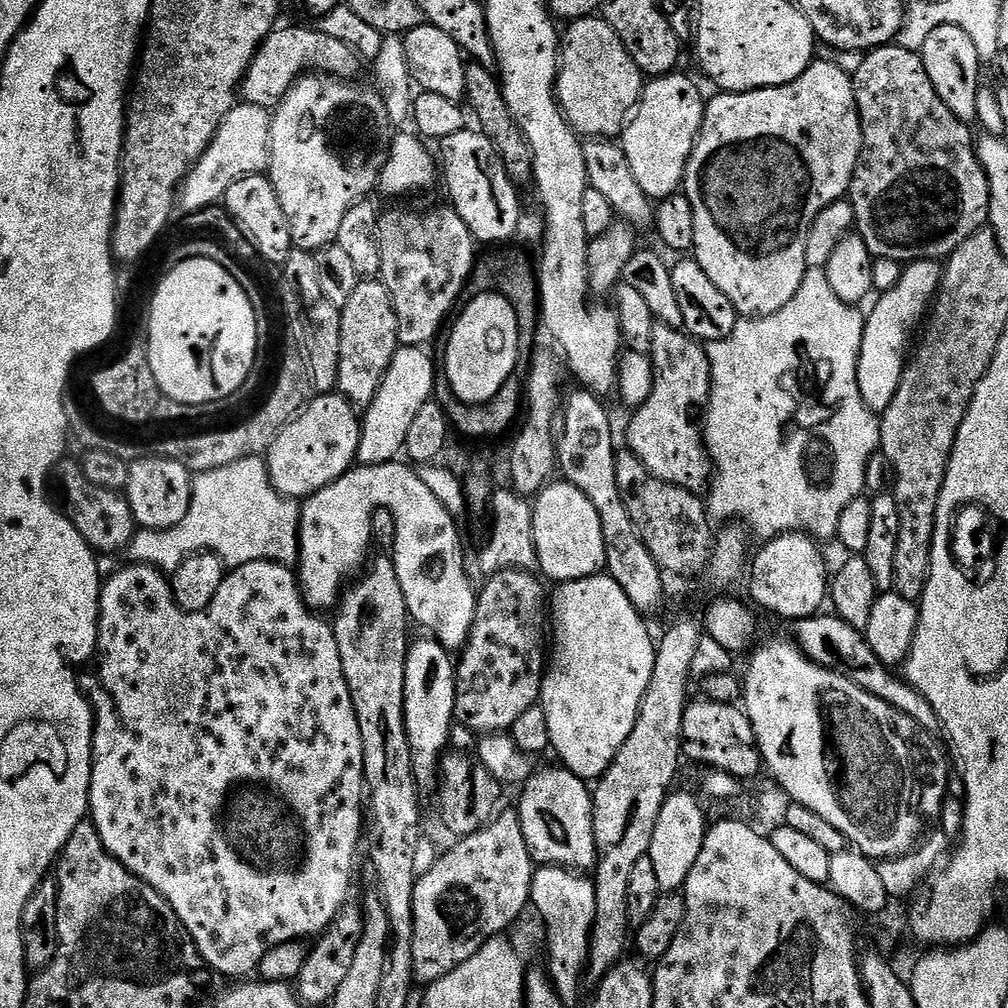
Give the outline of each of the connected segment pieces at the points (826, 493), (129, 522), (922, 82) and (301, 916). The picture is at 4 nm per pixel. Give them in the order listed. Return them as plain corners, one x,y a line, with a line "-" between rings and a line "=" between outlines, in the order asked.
809,268
802,278
798,294
794,294
794,298
790,298
790,302
786,302
782,310
778,310
773,316
737,319
734,330
726,338
707,341
712,371
712,396
708,400
706,415
702,420
702,431
712,471
706,504
713,517
721,516
724,522
739,522
753,537
761,536
761,541
764,542
784,532
806,532
817,541
825,542
824,540
831,541
835,537
842,510
846,510
846,506
850,506
854,498
865,495
864,483
868,480
868,463
871,462
872,455
877,455
880,446
880,416
868,409
858,390
856,363
862,350
866,319
865,313
860,311
857,305
847,304
842,298
838,298
838,294
834,294
830,278
826,278
823,268
=
61,463
58,468
60,488
64,491
62,508
68,520
76,527
78,534
82,534
85,542
97,553
123,553
132,540
132,535
138,531
136,519
128,505
127,495
111,492
108,488
94,486
94,482
90,482
84,477
79,463
68,463
=
899,43
883,44
880,48
872,49
865,55
858,70
851,73
851,78
854,86
854,98
860,115
860,125
862,126
862,150
847,195
847,199
852,201
852,209
856,215
855,231
866,242
873,257
885,256
901,262
943,261
951,256
954,250
958,250
958,246
962,246
962,242
966,242
966,238
970,238
970,234
974,234
979,228
988,224
990,182
986,178
984,168
980,165
979,158
976,157
974,135
972,136
971,130
968,129
971,127
965,121
958,119
950,110
950,106
946,106
946,102
942,102
942,98
938,98
938,90
934,90
934,82
930,82
930,74
926,74
926,66
922,62
919,52
911,52
906,48
901,48
=
259,560
259,561
258,561
258,562
250,562
250,563
249,563
249,564
244,564
244,565
242,565
242,567
240,567
240,568
234,568
234,569
231,569
231,571
229,571
229,572
228,572
228,573
227,573
227,575
225,575
225,577
224,577
224,581
223,581
223,582
222,582
222,586
218,586
218,594
214,594
214,598
213,598
213,599
212,599
212,601
211,601
211,602
210,602
210,606
209,606
209,607
208,607
208,608
207,608
207,610
206,610
206,611
205,611
205,612
183,612
183,611
182,611
182,610
181,610
181,609
180,609
180,607
178,607
178,606
177,606
177,604
176,604
176,600
175,600
175,598
174,598
174,597
172,597
172,585
171,585
171,583
170,583
170,580
169,580
169,577
168,577
168,576
167,576
167,575
165,575
165,573
163,573
163,572
161,572
161,571
160,571
160,569
158,569
158,568
152,568
152,567
150,567
150,566
149,566
149,564
128,564
128,565
127,565
127,566
120,566
120,567
117,567
117,569
116,569
116,571
115,571
115,572
113,572
113,573
111,573
111,575
109,575
109,576
108,576
108,577
107,577
107,579
105,579
105,580
104,580
104,581
103,581
103,584
102,584
102,587
101,587
101,590
100,590
100,642
99,642
99,645
98,645
98,657
99,657
99,656
100,656
100,684
101,684
101,686
102,686
102,687
104,687
104,692
105,692
105,694
106,694
106,695
108,695
108,701
106,701
106,702
105,702
105,704
104,704
104,705
102,705
102,706
101,706
101,708
100,708
100,705
99,705
99,707
97,707
97,708
96,708
96,709
95,709
95,712
94,712
94,719
95,719
95,721
96,721
96,725
95,725
95,726
94,726
94,730
93,730
93,731
92,731
92,781
91,781
91,782
90,782
90,798
89,798
89,799
88,799
88,806
89,806
89,809
90,809
90,822
91,822
91,823
92,823
92,824
93,824
93,825
95,825
95,827
96,827
96,829
97,829
97,830
98,830
98,834
99,834
99,835
100,835
100,837
101,837
101,838
102,838
102,842
103,842
103,843
104,843
104,845
105,845
105,846
106,846
106,850
107,850
107,851
108,851
108,853
109,853
109,854
111,854
111,855
112,855
112,856
113,856
113,858
114,858
114,859
116,859
116,860
117,860
117,861
118,861
118,862
122,862
122,866
126,866
126,870
130,870
130,871
131,871
131,872
133,872
133,874
134,874
134,875
136,875
136,876
137,876
137,877
138,877
138,878
142,878
142,882
146,882
146,883
147,883
147,884
149,884
149,885
150,885
150,886
154,886
154,890
158,890
158,894
162,894
162,898
166,898
166,902
167,902
167,903
168,903
168,905
170,905
170,906
171,906
171,908
172,908
172,909
173,909
173,910
174,910
174,914
178,914
178,918
179,918
179,919
180,919
180,921
181,921
181,922
182,922
182,926
186,926
186,930
187,930
187,931
188,931
188,933
189,933
189,934
190,934
190,938
191,938
191,939
192,939
192,940
193,940
193,941
194,941
194,943
195,943
195,944
196,944
196,948
197,948
197,949
198,949
198,950
199,950
199,951
200,951
200,960
201,960
201,961
203,961
203,963
205,963
205,962
206,962
206,963
208,963
208,964
209,964
209,966
210,966
210,967
212,967
212,968
213,968
213,970
214,970
214,971
216,971
216,972
221,972
221,974
222,974
222,975
224,975
224,976
240,976
240,977
236,977
236,978
244,978
244,977
247,977
247,976
244,976
244,975
246,975
246,974
247,974
247,972
253,972
253,973
255,973
255,972
256,972
256,971
257,971
257,969
259,969
259,966
260,966
260,963
261,963
261,962
262,962
262,958
263,958
263,957
264,957
264,955
266,955
266,953
267,953
267,952
268,952
268,951
269,951
269,950
270,950
270,949
272,949
272,948
273,948
273,947
274,947
274,946
282,946
282,945
283,945
283,944
285,944
285,943
286,943
286,942
290,942
290,941
291,941
291,940
298,940
298,941
303,941
303,940
304,940
304,939
305,939
305,938
308,938
308,937
304,937
304,936
312,936
312,937
311,937
311,938
316,938
316,937
319,937
319,935
320,935
320,933
321,933
321,932
323,932
323,931
324,931
324,929
325,929
325,928
328,928
328,927
329,927
329,926
330,926
330,922
331,922
331,921
332,921
332,920
333,920
333,919
334,919
334,917
336,917
336,916
337,916
337,914
339,914
339,913
340,913
340,911
341,911
341,910
342,910
342,906
343,906
343,905
344,905
344,904
346,904
346,903
349,903
349,900
350,900
350,897
351,897
351,896
348,896
348,895
350,895
350,894
351,894
351,892
352,892
352,871
354,871
354,870
355,870
355,868
356,868
356,847
358,847
358,846
359,846
359,844
360,844
360,847
361,847
361,844
362,844
362,833
363,833
363,832
364,832
364,831
365,831
365,828
366,828
366,785
365,785
365,782
364,782
364,743
363,743
363,742
362,742
362,734
361,734
361,733
360,733
360,727
359,727
359,726
358,726
358,718
357,718
357,717
356,717
356,711
355,711
355,710
354,710
354,702
353,702
353,701
352,701
352,699
351,699
351,698
350,698
350,686
346,686
346,674
342,674
342,654
338,654
338,638
337,638
337,637
336,637
336,629
335,629
335,627
333,627
333,625
332,625
332,624
331,624
331,623
329,623
329,621
328,621
328,624
327,624
327,622
326,622
326,621
324,621
324,620
323,620
323,618
322,618
322,617
320,617
320,616
323,616
323,615
320,615
320,614
317,614
317,613
316,613
316,612
315,612
315,611
313,611
313,609
311,609
311,608
309,608
309,607
308,607
308,603
307,603
307,602
306,602
306,601
305,601
305,600
304,600
304,593
303,593
303,591
302,591
302,589
301,589
301,586
300,586
300,581
299,581
299,579
298,579
298,576
297,576
297,573
296,573
296,572
295,572
295,571
293,571
293,569
292,569
292,568
291,568
291,567
288,567
288,566
285,566
285,565
282,565
282,564
278,564
278,563
275,563
275,562
273,562
273,561
270,561
270,560

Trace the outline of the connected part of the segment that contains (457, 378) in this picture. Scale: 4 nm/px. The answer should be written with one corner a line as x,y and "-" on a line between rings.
495,290
476,296
464,309
448,336
442,369
449,376
450,386
460,402
479,405
498,394
503,384
516,370
518,318
511,302

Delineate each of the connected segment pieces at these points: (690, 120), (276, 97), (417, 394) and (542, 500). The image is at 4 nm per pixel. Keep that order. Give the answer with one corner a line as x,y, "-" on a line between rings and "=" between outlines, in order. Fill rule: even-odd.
669,74
649,79
634,115
624,125
622,147
638,186
653,202
677,195
684,183
686,162
694,150
696,136
704,121
706,96
688,76
=
277,27
264,39
256,51
256,57
250,62
248,73
240,85
239,95
245,104
257,104
266,109
280,103
284,95
292,88
294,81
299,80
309,70
315,70
329,76
356,78
361,74
361,55
344,41
330,37
327,33
315,28
=
420,346
397,348
374,402
367,405
365,412
368,413
362,416
360,445
356,451
356,460
360,464
390,464
403,453
406,433
414,423
414,417
426,401
433,399
437,369
424,352
427,351
=
567,482
549,483
535,497
532,504
534,546
539,571
552,582
581,580
595,576
605,567
606,542
602,538
602,522
594,502
578,490
578,486

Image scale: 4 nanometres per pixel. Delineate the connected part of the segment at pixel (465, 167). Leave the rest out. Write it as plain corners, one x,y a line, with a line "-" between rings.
465,130
458,134
450,134
444,140
439,141
439,159
442,161
442,184
448,187
448,196
451,207
466,222
466,226
472,231
472,237
481,245
500,244
503,240
513,239
518,230
518,222
522,218
520,212
520,200
516,197
517,185
512,183
507,174
507,166
503,162
494,142
483,135
479,130

